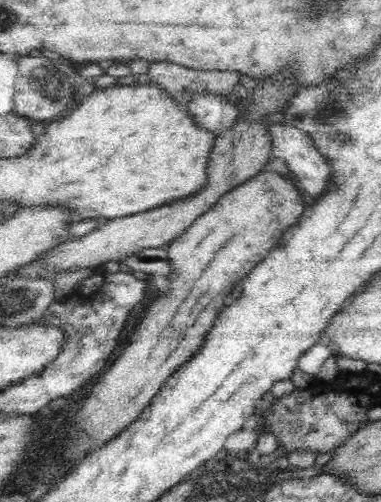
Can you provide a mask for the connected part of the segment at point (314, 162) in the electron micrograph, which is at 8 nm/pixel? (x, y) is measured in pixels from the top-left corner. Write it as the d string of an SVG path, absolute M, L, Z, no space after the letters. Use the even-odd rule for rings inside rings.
M286 123L266 125L266 130L270 134L273 145L272 151L270 151L271 158L280 158L284 161L300 190L305 190L310 195L320 195L324 192L331 179L330 166L326 164L326 160L316 148L310 134Z

